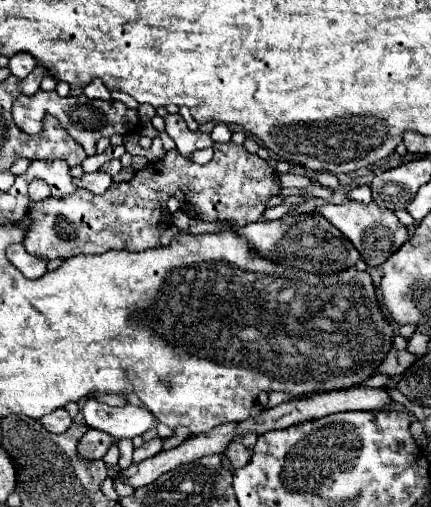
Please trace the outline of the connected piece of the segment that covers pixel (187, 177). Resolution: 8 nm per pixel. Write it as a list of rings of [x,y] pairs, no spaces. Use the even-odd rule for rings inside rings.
[[[234,142],[228,144],[214,144],[214,158],[208,164],[194,164],[190,158],[182,156],[178,150],[166,152],[166,156],[158,162],[150,162],[146,168],[136,172],[136,176],[130,182],[114,182],[108,192],[96,196],[92,192],[78,190],[64,198],[46,198],[42,202],[32,204],[32,228],[28,230],[24,238],[24,248],[40,258],[72,258],[78,254],[102,254],[108,250],[128,250],[128,252],[140,252],[148,248],[160,248],[160,236],[168,230],[168,198],[176,196],[180,200],[182,210],[204,222],[218,222],[228,220],[232,224],[246,226],[248,222],[258,222],[266,200],[270,196],[276,196],[280,192],[280,186],[274,180],[272,166],[262,160],[258,154],[250,154],[244,146],[238,146]]]

